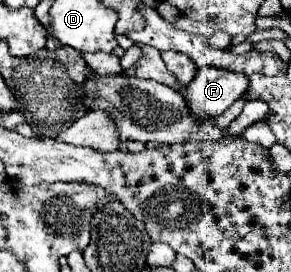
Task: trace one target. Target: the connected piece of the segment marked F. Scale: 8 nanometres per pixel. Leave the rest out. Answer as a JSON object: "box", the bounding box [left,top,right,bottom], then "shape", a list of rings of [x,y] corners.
{"box":[183,66,247,122],"shape":[[[206,66],[197,70],[197,76],[191,80],[183,96],[191,116],[205,122],[221,116],[245,90],[247,78],[243,74]]]}

